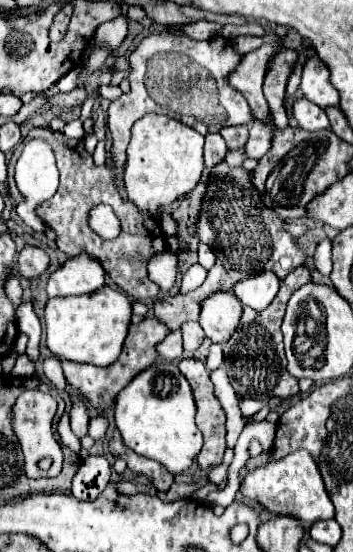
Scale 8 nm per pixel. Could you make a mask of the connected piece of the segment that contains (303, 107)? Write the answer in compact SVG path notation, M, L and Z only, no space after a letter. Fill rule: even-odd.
M303 97L295 99L295 103L293 103L293 115L295 115L295 119L299 121L301 129L307 129L307 131L319 131L321 123L323 123L323 125L327 123L327 129L331 129L325 111L323 111L321 107L313 105L311 101L303 99ZM319 115L321 115L321 121L319 121Z

